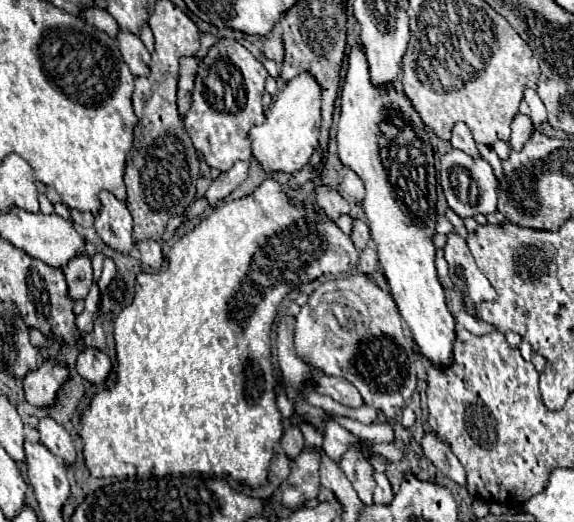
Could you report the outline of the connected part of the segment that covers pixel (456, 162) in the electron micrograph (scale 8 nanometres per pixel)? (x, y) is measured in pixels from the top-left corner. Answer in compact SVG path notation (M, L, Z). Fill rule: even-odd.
M450 150L448 154L442 156L440 160L440 184L446 196L448 206L460 216L476 216L480 214L490 214L496 212L496 190L498 190L498 180L492 172L492 166L482 158L470 158L462 150ZM460 170L460 172L458 172Z

